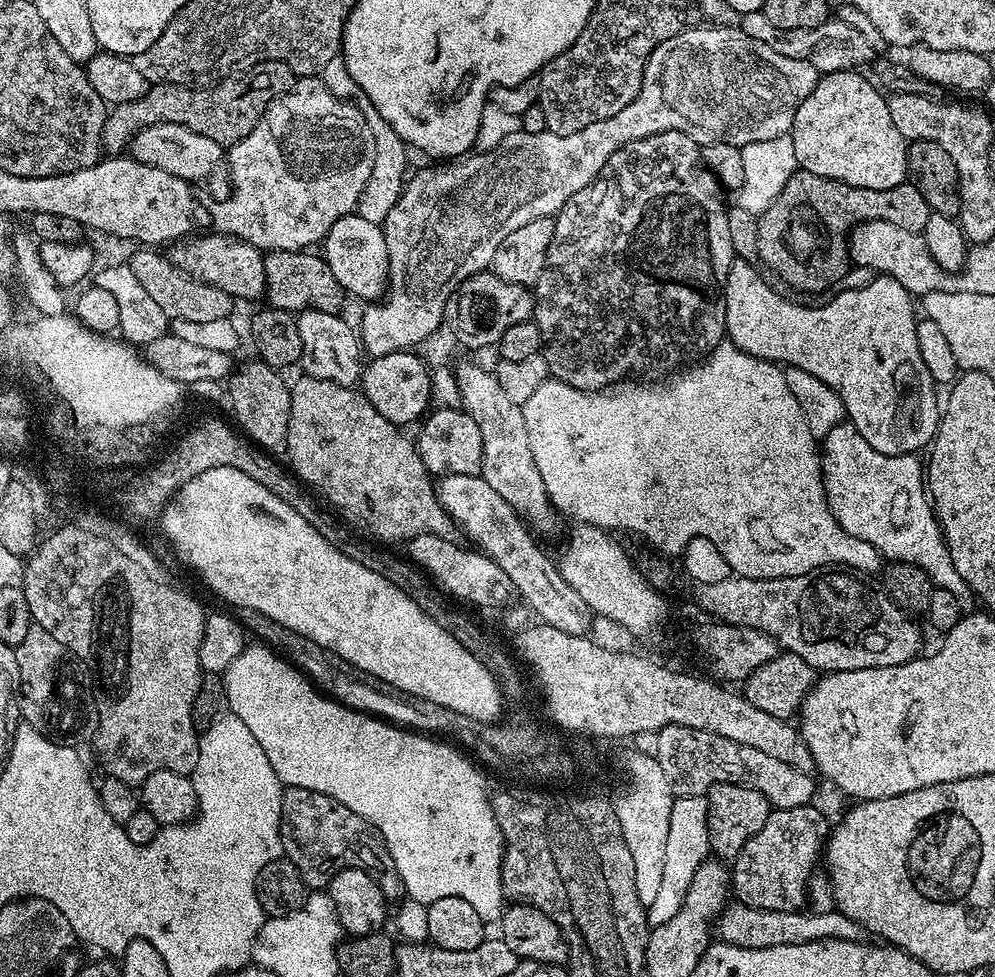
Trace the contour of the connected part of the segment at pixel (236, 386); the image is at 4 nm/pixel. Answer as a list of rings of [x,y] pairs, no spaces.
[[[259,358],[248,360],[237,367],[226,380],[226,400],[232,403],[232,412],[239,431],[247,436],[257,448],[269,453],[287,453],[288,423],[290,422],[290,398],[292,390],[289,381]]]

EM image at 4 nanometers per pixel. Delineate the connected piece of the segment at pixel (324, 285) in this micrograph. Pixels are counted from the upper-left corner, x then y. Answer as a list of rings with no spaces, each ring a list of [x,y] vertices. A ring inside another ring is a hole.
[[[312,250],[298,252],[270,252],[264,257],[266,270],[266,286],[264,296],[267,303],[274,308],[281,308],[293,314],[307,312],[309,308],[317,308],[323,312],[343,313],[346,293],[344,287],[334,278],[330,266],[323,255]]]

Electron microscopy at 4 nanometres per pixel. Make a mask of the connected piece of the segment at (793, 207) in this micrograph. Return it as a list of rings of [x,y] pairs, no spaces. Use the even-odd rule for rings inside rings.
[[[797,170],[786,182],[782,194],[770,202],[764,212],[759,213],[756,229],[758,230],[758,260],[765,269],[769,268],[776,276],[781,276],[792,288],[800,292],[824,292],[831,284],[836,284],[850,269],[850,257],[846,241],[853,228],[865,224],[867,220],[885,220],[894,222],[911,232],[923,233],[926,222],[932,213],[931,206],[918,194],[918,190],[905,182],[890,190],[866,190],[858,186],[843,184],[818,174]]]

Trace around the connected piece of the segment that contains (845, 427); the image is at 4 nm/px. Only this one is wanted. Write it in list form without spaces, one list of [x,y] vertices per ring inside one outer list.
[[[851,422],[834,426],[830,434],[822,438],[822,467],[824,470],[824,493],[828,495],[828,505],[834,518],[846,534],[854,538],[862,538],[862,542],[870,542],[881,554],[885,561],[898,564],[916,564],[932,580],[938,588],[950,590],[954,598],[962,606],[973,603],[974,593],[967,582],[954,570],[954,562],[950,558],[948,544],[940,521],[932,507],[926,487],[926,468],[923,463],[916,461],[915,455],[891,456],[882,454],[878,448],[870,446],[862,434]]]

